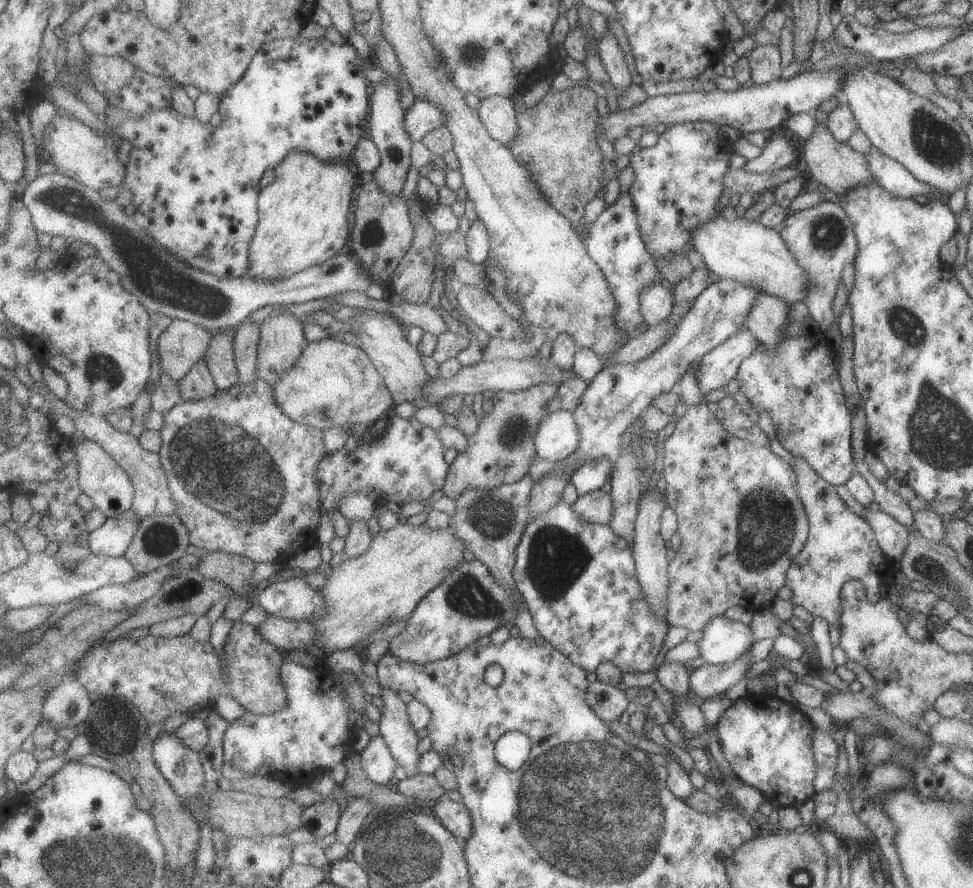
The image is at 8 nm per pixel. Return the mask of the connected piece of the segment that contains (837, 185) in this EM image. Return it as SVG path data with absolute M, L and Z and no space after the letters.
M817 122L816 129L809 140L800 144L801 162L808 178L817 181L836 195L846 195L853 189L863 188L876 182L870 171L867 156L853 150L831 136L826 124Z

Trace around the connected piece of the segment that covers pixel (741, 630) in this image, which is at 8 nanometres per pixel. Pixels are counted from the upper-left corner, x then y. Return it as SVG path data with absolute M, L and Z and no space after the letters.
M719 615L704 626L702 639L697 645L707 664L720 665L735 662L755 642L748 624Z

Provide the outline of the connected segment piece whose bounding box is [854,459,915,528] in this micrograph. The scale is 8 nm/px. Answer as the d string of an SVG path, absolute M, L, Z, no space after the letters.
M865 460L855 462L855 473L859 473L864 476L864 479L868 482L868 485L874 490L875 502L880 505L880 509L887 514L890 514L895 520L898 520L904 527L914 527L914 512L909 506L907 500L902 499L899 492L893 492L888 490L885 486L885 482L878 480L872 470L868 468Z

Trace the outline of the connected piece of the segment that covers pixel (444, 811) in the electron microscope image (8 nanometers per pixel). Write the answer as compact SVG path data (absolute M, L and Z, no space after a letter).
M446 796L438 802L434 813L456 837L470 841L475 834L475 819L464 802L454 802Z

